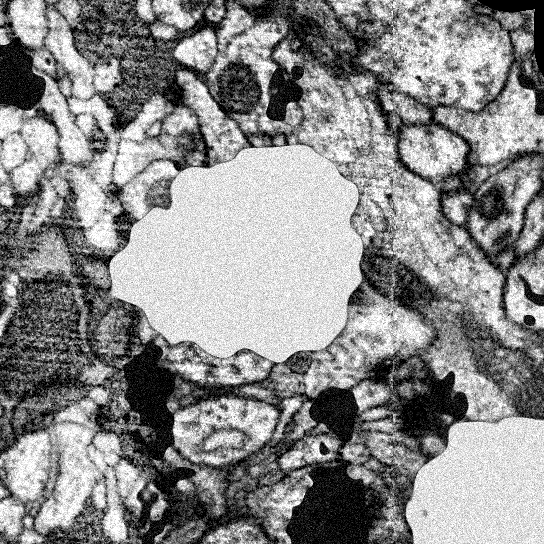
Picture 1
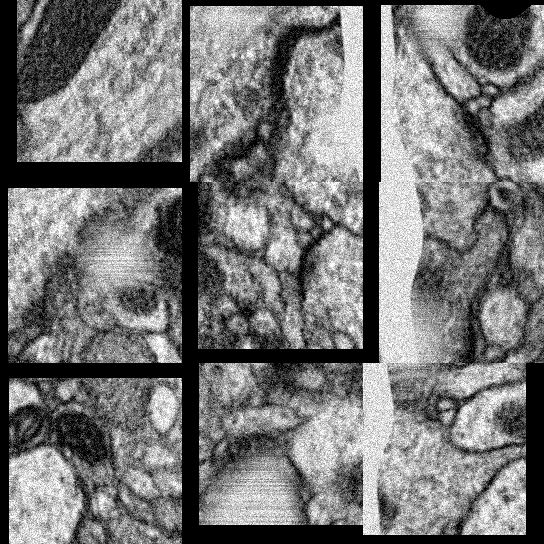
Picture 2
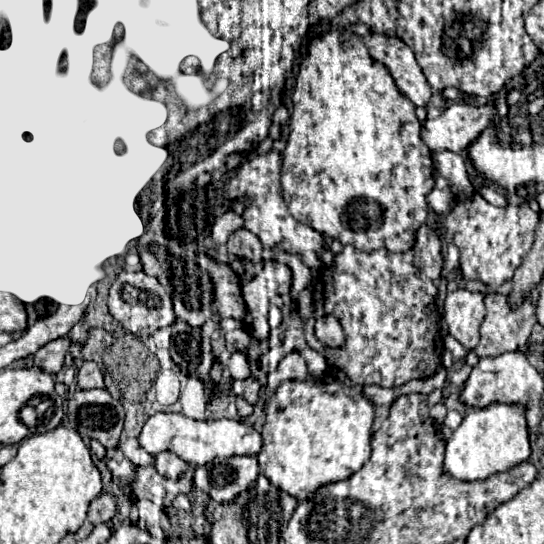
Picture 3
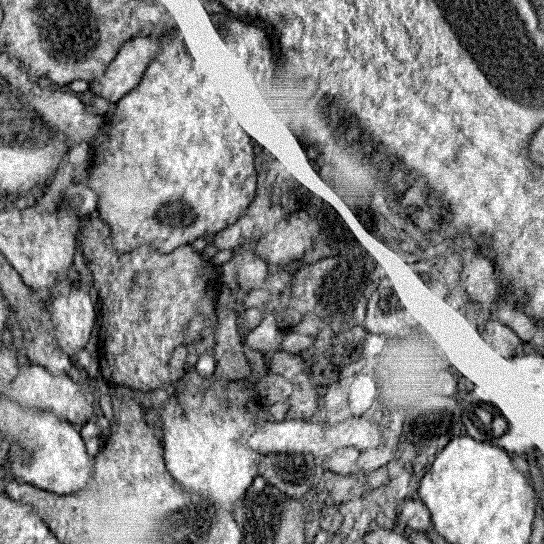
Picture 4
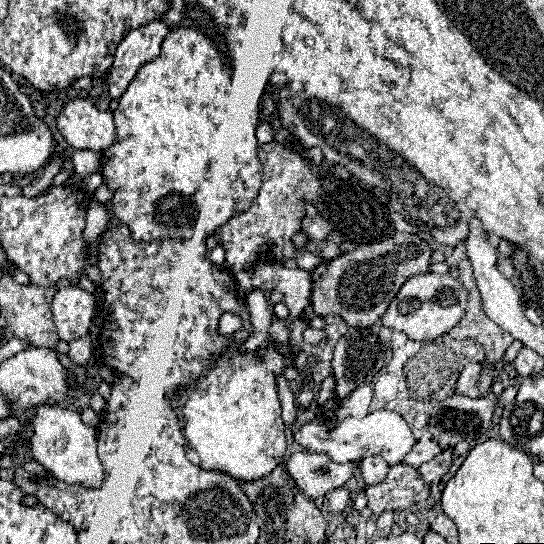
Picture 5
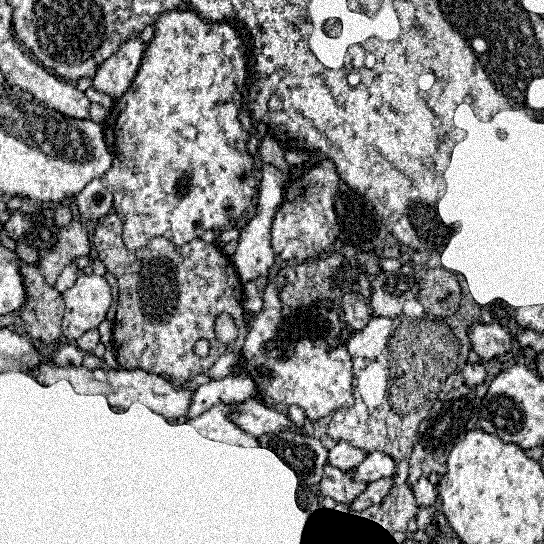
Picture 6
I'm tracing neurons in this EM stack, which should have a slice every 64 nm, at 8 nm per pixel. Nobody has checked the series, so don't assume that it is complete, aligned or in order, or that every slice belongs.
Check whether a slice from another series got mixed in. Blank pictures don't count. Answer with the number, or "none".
1

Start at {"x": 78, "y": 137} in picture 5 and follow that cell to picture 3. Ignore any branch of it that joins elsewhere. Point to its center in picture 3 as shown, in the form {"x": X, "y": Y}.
{"x": 462, "y": 123}

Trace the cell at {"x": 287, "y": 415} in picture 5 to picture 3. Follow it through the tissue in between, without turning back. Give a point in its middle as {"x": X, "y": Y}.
{"x": 292, "y": 367}

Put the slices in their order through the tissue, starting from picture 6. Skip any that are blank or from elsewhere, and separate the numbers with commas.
6, 2, 4, 3, 5

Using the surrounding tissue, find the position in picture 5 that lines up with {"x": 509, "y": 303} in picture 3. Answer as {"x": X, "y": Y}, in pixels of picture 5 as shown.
{"x": 25, "y": 296}

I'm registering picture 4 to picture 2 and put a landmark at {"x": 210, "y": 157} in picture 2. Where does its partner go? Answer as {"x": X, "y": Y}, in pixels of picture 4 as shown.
{"x": 328, "y": 146}

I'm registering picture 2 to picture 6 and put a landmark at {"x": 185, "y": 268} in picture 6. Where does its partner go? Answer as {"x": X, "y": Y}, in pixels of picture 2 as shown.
{"x": 352, "y": 257}

